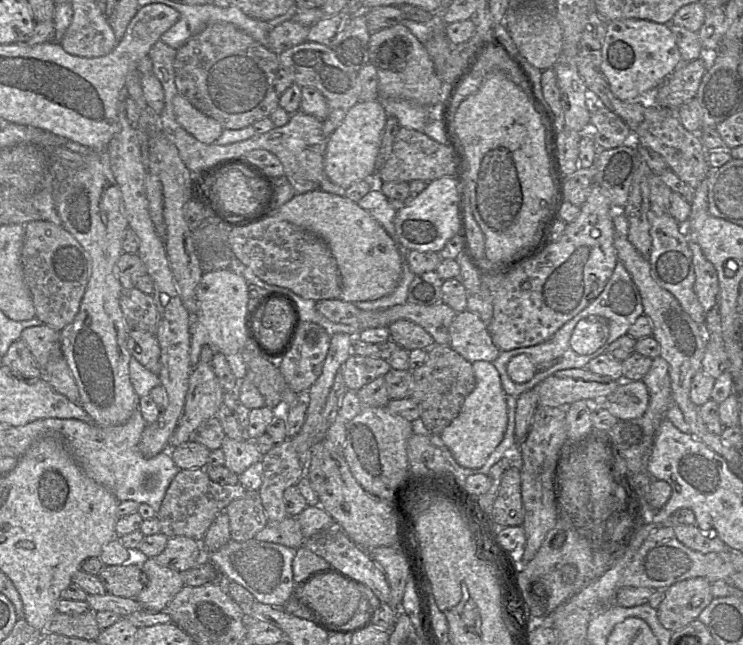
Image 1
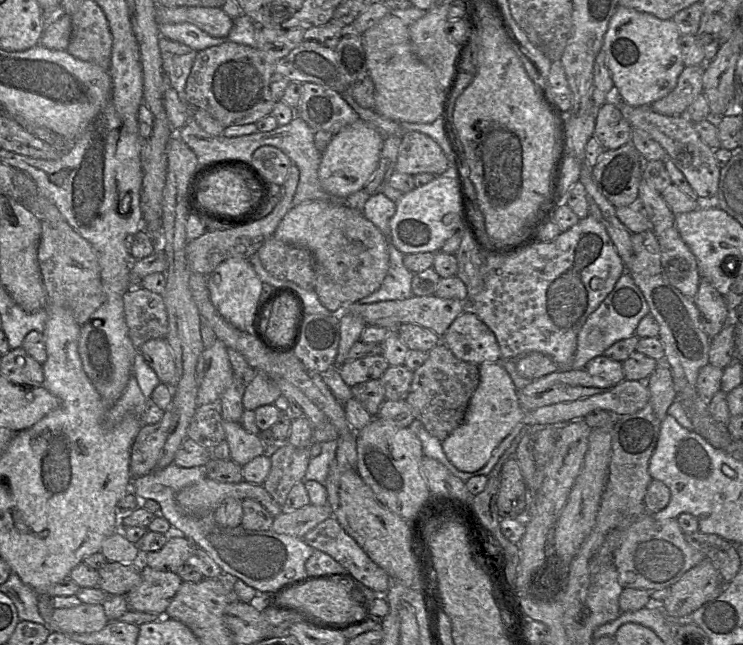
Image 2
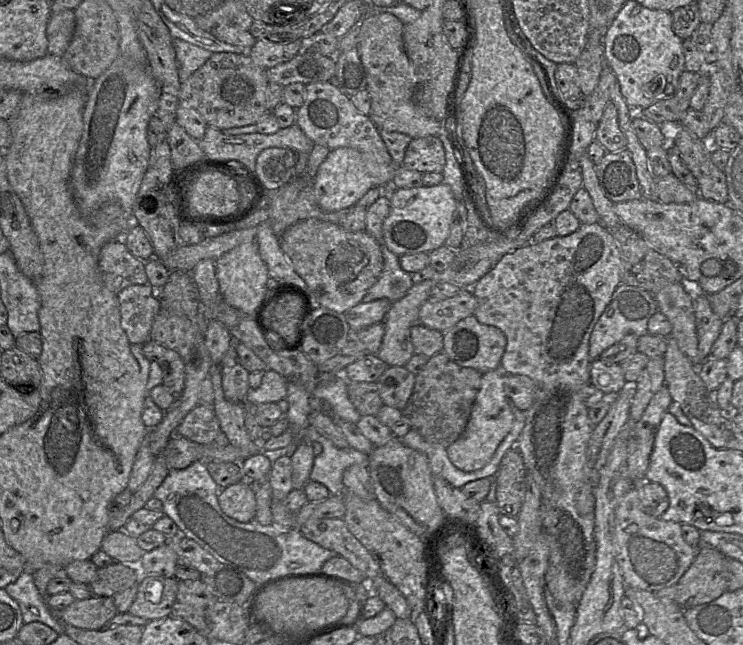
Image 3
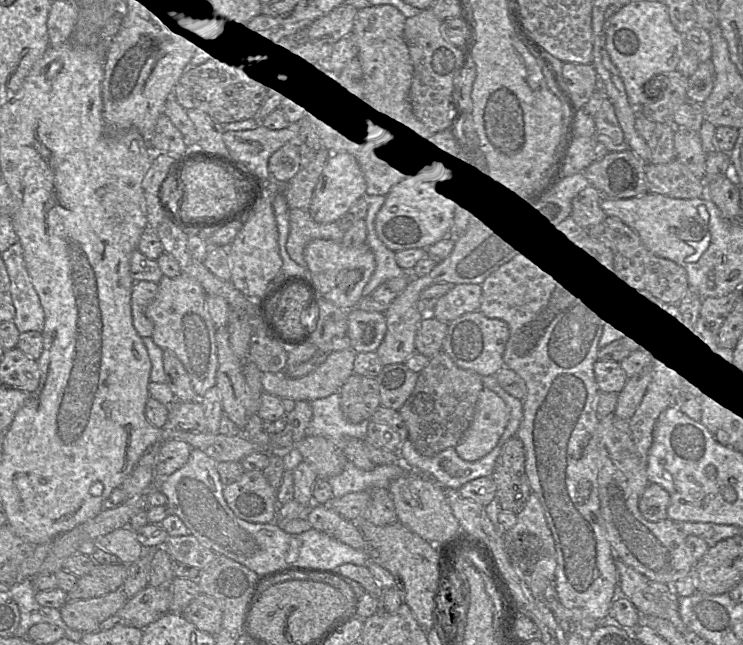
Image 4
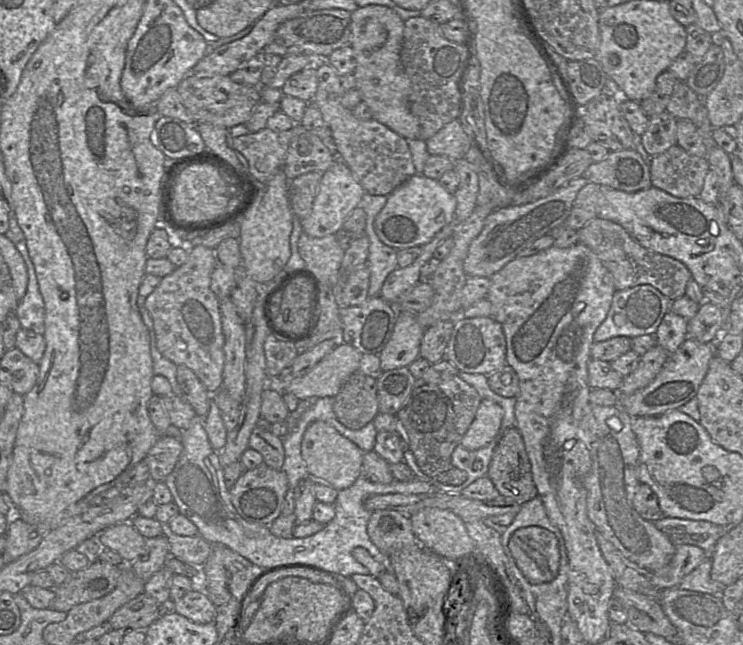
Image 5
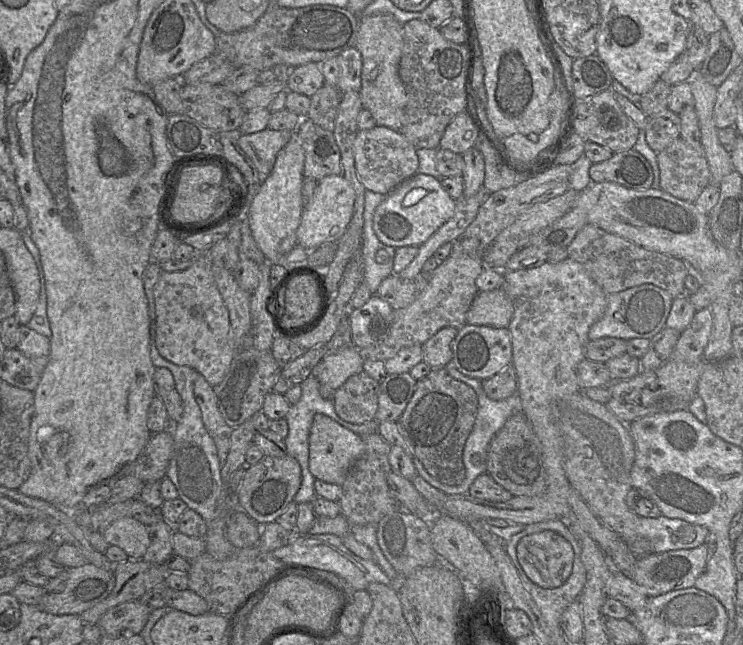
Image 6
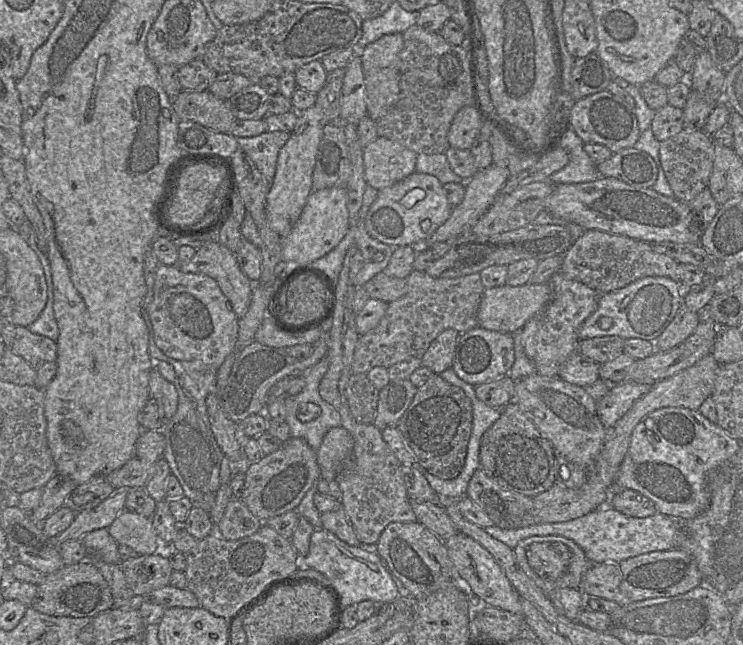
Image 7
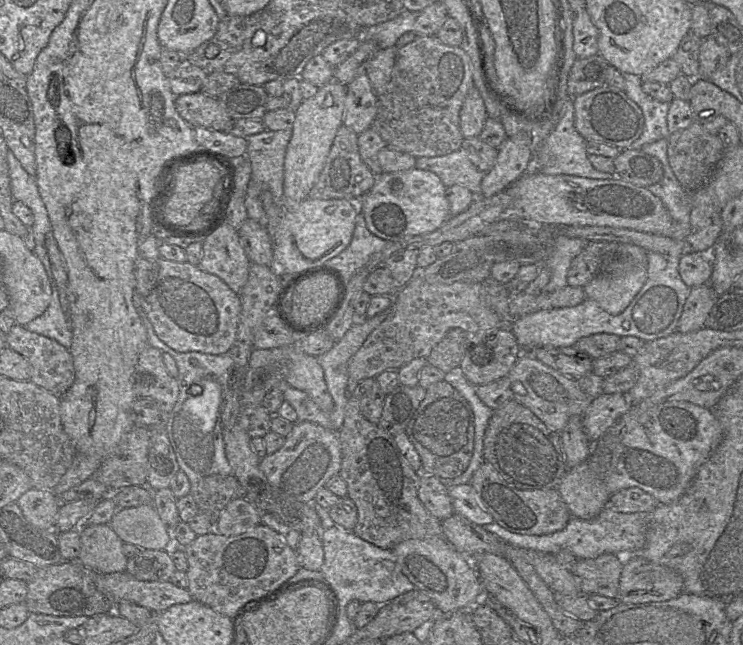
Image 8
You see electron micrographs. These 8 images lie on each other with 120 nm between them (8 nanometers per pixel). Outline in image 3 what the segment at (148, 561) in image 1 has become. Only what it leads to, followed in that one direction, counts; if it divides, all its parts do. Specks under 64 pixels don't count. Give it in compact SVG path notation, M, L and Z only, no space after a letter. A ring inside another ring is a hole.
M140 575L135 599L127 612L146 621L170 616L178 581L175 577Z

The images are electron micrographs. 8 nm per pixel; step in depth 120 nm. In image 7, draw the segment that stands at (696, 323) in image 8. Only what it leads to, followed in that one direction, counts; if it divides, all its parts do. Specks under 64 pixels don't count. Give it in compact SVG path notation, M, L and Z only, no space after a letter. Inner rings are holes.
M682 305L669 325L655 340L655 349L663 352L679 345L693 333L700 319L699 313L690 311Z

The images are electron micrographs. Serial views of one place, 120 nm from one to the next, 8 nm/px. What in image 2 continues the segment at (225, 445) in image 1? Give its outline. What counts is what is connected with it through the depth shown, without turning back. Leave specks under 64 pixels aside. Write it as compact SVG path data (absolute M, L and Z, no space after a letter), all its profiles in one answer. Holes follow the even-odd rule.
M223 421L223 428L230 450L230 459L240 466L265 454L265 447L258 435L248 433L240 422Z

